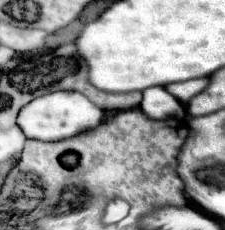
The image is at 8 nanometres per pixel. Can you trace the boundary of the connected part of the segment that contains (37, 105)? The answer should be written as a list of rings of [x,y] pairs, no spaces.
[[[50,92],[40,98],[34,98],[28,102],[20,114],[18,114],[18,126],[26,134],[26,138],[42,140],[42,142],[58,142],[66,138],[74,138],[82,132],[88,132],[96,128],[104,120],[104,110],[92,104],[84,94],[80,92]]]

